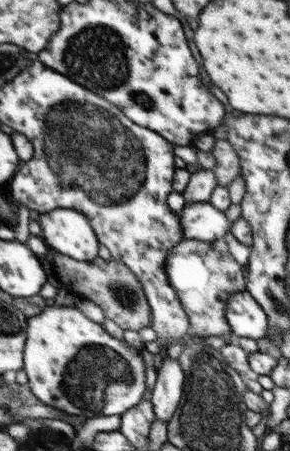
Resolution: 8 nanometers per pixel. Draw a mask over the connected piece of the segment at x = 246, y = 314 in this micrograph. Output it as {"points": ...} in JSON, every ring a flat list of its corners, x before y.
{"points":[[247,290,229,296,227,314,235,336,259,341,268,332,269,320,263,306]]}

